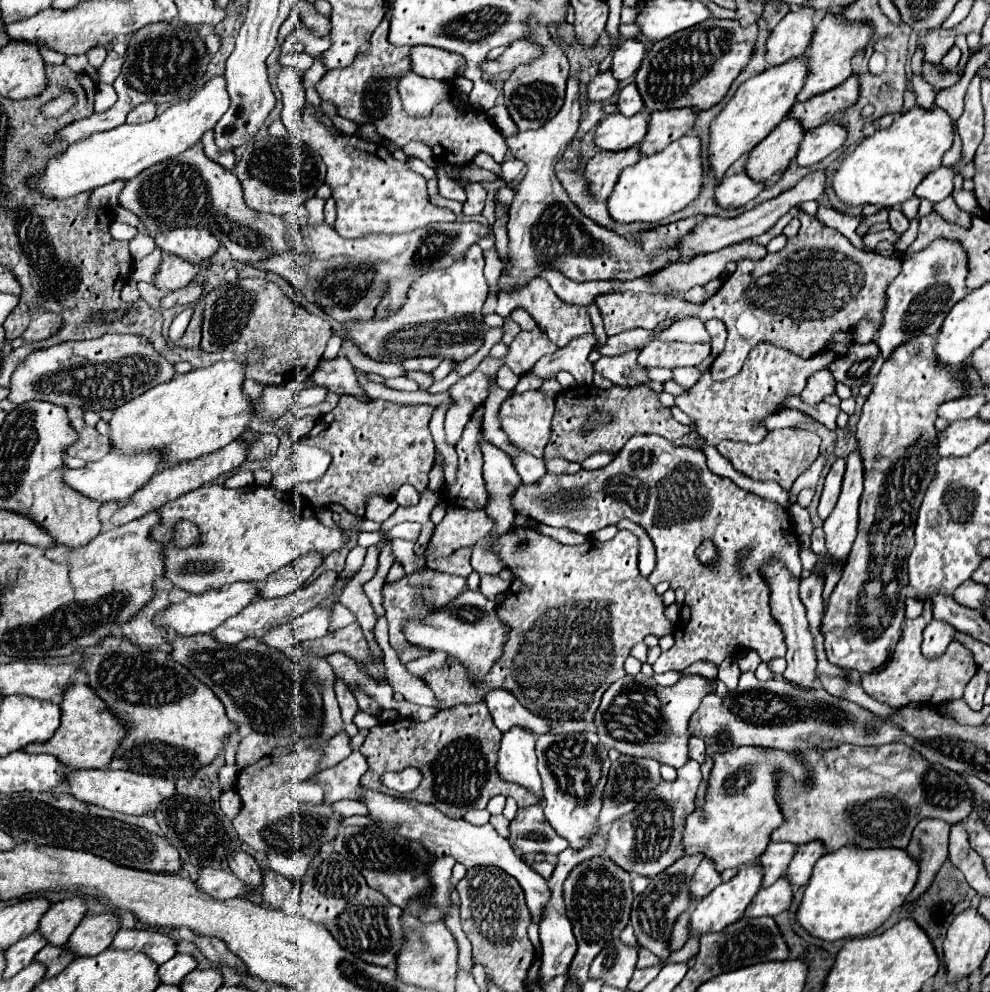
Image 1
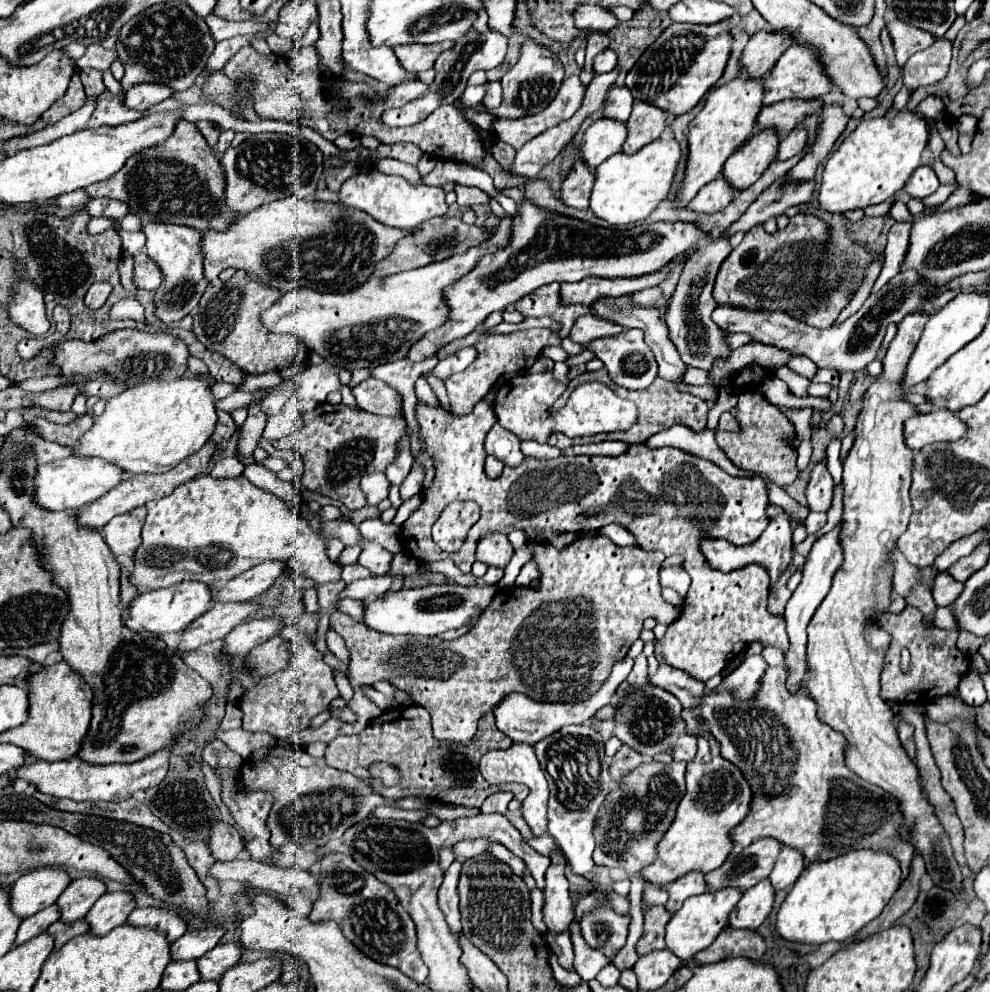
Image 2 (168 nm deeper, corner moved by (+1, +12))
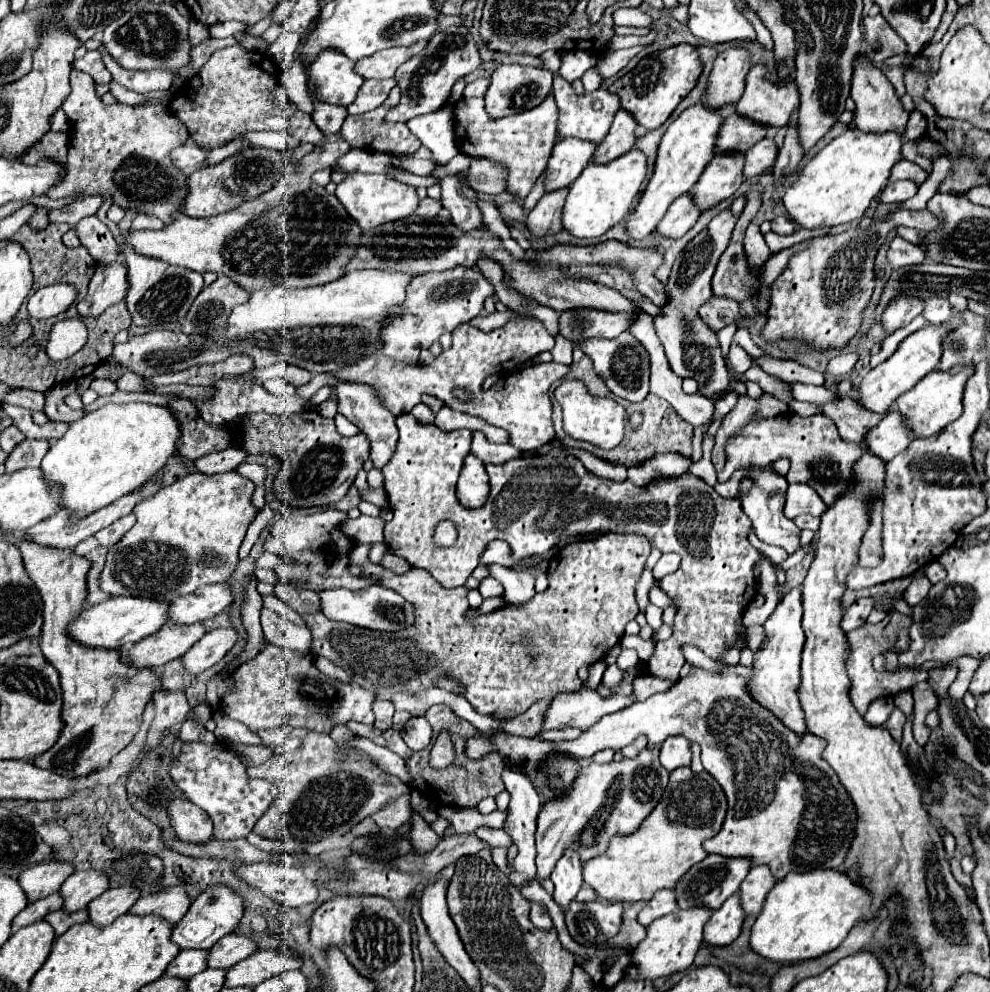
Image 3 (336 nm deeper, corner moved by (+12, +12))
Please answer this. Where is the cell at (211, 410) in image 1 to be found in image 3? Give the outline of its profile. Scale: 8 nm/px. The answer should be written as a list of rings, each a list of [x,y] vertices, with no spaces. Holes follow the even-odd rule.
[[[105,404],[69,424],[65,436],[45,454],[41,470],[47,480],[63,486],[63,506],[73,510],[75,518],[83,518],[155,476],[177,452],[179,442],[181,422],[169,406]]]

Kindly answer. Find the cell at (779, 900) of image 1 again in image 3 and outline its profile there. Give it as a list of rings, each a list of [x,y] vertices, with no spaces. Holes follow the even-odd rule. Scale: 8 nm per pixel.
[[[733,894],[719,910],[713,912],[709,922],[705,924],[703,942],[713,946],[727,946],[741,934],[743,922],[745,912],[743,906],[739,904],[739,894]]]

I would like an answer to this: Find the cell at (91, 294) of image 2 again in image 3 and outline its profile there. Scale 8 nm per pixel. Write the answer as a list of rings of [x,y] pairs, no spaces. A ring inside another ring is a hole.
[[[123,262],[103,264],[95,270],[89,290],[81,302],[77,302],[77,310],[81,316],[99,316],[111,304],[123,302],[127,296],[127,266]]]

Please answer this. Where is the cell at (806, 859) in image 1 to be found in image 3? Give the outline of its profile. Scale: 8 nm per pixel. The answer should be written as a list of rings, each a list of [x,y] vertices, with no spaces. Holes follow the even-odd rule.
[[[753,866],[751,872],[747,874],[747,878],[741,884],[741,900],[743,900],[743,910],[745,914],[759,914],[763,900],[767,896],[767,892],[775,886],[775,876],[771,872],[771,868],[763,866]]]

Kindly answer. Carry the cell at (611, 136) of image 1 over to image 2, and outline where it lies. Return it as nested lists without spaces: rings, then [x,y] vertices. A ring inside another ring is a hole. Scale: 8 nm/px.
[[[594,120],[580,142],[580,160],[596,168],[602,164],[608,156],[622,150],[622,144],[626,140],[626,124],[614,124],[614,120]]]

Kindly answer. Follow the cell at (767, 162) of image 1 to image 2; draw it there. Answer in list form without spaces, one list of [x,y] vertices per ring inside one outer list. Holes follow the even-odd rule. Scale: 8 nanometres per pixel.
[[[758,132],[742,148],[738,148],[724,164],[722,176],[734,190],[744,190],[752,186],[768,164],[774,160],[774,148],[778,136],[774,132]]]

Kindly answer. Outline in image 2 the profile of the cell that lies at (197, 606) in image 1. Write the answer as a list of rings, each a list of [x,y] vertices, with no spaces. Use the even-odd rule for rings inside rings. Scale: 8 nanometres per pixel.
[[[182,582],[176,586],[170,586],[166,590],[152,590],[138,594],[130,606],[124,620],[124,626],[134,632],[150,632],[150,634],[168,634],[168,632],[180,632],[190,624],[190,620],[196,620],[202,612],[210,608],[210,592],[212,588],[200,582]]]

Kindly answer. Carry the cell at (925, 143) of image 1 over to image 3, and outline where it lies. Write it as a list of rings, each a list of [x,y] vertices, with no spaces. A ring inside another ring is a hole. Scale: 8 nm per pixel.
[[[853,126],[847,128],[807,162],[799,180],[785,192],[783,204],[789,210],[789,216],[803,228],[837,226],[861,220],[871,200],[887,184],[893,164],[901,160],[901,146],[903,138],[899,132],[877,134],[861,132]]]

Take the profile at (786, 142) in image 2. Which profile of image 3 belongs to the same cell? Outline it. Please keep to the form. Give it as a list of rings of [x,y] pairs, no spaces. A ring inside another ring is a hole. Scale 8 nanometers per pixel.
[[[763,138],[761,142],[757,142],[753,148],[745,152],[745,170],[743,170],[745,178],[753,178],[773,168],[777,154],[779,154],[779,148],[773,138]]]

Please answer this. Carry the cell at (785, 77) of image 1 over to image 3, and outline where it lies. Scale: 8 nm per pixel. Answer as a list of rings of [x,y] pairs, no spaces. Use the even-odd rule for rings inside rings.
[[[699,102],[699,104],[693,104],[687,110],[683,110],[679,114],[679,118],[667,128],[667,132],[661,140],[659,152],[657,152],[655,172],[635,208],[635,212],[631,214],[631,218],[627,222],[627,230],[629,230],[631,238],[643,238],[649,232],[653,232],[655,226],[659,224],[659,220],[665,216],[671,202],[677,196],[687,194],[695,186],[695,182],[703,174],[705,166],[715,156],[715,140],[719,138],[719,128],[723,126],[723,120],[725,120],[723,108],[711,108],[703,102]]]

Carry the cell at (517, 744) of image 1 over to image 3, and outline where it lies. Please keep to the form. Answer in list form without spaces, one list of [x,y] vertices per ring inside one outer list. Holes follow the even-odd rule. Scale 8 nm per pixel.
[[[505,766],[503,768],[503,782],[505,782],[505,788],[511,792],[511,802],[509,802],[509,810],[507,810],[507,820],[505,820],[505,832],[513,838],[515,846],[519,848],[517,852],[517,858],[513,860],[513,864],[509,864],[511,870],[511,876],[509,880],[521,888],[525,880],[531,880],[535,878],[535,828],[537,828],[537,814],[539,814],[539,808],[541,808],[541,798],[533,786],[533,780],[517,770],[517,768],[511,768],[511,766]]]

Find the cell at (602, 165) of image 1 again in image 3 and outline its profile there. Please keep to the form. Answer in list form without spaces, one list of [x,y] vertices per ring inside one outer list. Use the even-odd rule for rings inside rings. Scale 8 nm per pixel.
[[[561,188],[559,192],[547,192],[529,212],[525,224],[535,236],[547,236],[563,228],[561,212],[563,212],[563,200],[567,200],[567,192],[569,188]]]

